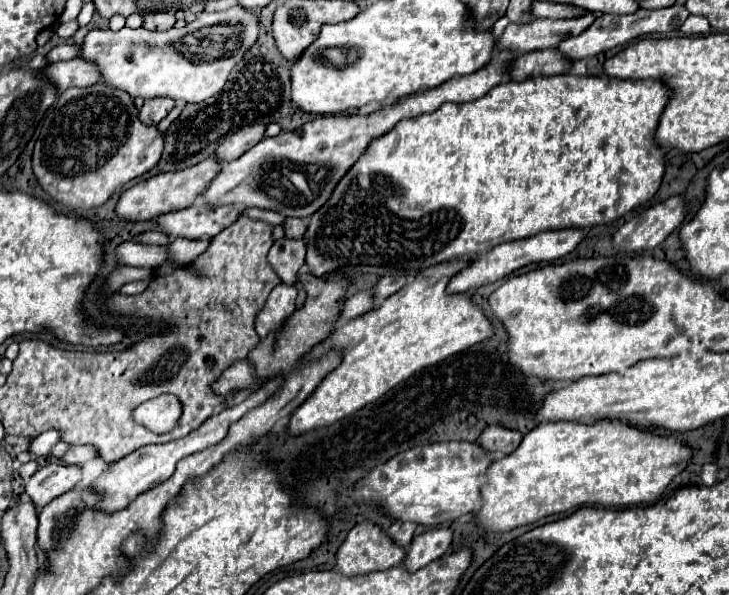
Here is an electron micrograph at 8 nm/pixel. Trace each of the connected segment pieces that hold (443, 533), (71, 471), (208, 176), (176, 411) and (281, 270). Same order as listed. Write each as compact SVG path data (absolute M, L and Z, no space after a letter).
M437 527L437 529L429 529L421 535L415 535L403 565L409 571L417 571L417 569L429 565L431 561L439 559L451 547L451 543L453 543L451 527Z
M49 463L41 467L25 485L25 493L29 499L37 505L43 507L55 497L67 493L81 481L81 469L75 465L59 465L59 463Z
M213 157L177 171L177 173L161 173L155 175L147 181L141 181L137 185L133 185L129 191L125 191L115 207L117 215L121 219L129 219L129 221L147 221L147 219L155 219L159 215L165 215L169 211L177 211L181 207L189 207L195 203L195 199L207 189L209 181L213 181L213 177L217 175L217 169L221 169L221 161L213 161Z
M159 395L133 411L133 419L153 433L171 431L181 417L181 403L173 395Z
M279 239L269 251L269 263L283 283L293 285L297 273L305 263L305 243L303 239Z

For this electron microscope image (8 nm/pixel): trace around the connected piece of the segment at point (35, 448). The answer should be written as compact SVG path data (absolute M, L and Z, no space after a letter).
M51 429L51 431L47 431L47 433L41 433L37 439L33 439L31 445L29 445L29 451L31 451L33 455L37 455L37 457L45 457L45 455L49 455L49 449L51 449L57 441L59 441L59 431Z

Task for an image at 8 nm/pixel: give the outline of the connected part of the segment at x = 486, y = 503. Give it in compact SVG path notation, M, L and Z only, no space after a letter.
M549 421L549 423L541 423L537 425L533 431L529 431L519 449L513 451L511 455L507 455L505 459L499 459L495 461L491 467L489 467L489 473L487 473L487 483L483 485L481 493L483 493L483 507L475 513L475 521L479 523L479 527L483 527L485 531L511 531L519 525L529 525L529 523L535 523L547 515L553 515L553 513L563 513L563 511L569 511L573 507L579 507L579 505L605 505L605 507L615 507L615 505L639 505L639 503L653 503L659 499L659 495L665 491L665 487L671 483L671 479L675 475L679 475L691 461L693 457L693 451L681 443L679 439L675 437L661 437L661 435L653 435L649 431L643 431L639 427L633 427L633 425L621 425L621 421L597 421L593 425L583 425L583 423L577 423L577 421Z

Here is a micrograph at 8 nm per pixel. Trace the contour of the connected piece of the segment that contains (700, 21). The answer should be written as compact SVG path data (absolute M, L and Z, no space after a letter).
M689 15L687 21L681 25L681 31L685 35L705 35L705 33L709 33L709 21L705 17Z

